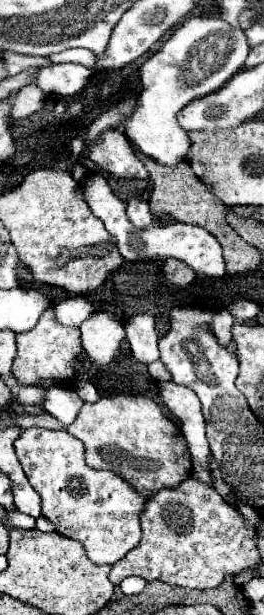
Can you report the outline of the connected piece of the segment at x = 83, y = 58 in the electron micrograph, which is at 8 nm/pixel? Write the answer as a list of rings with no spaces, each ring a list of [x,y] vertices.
[[[67,49],[63,53],[49,57],[53,63],[79,63],[87,65],[87,69],[95,69],[95,55],[87,49]]]

